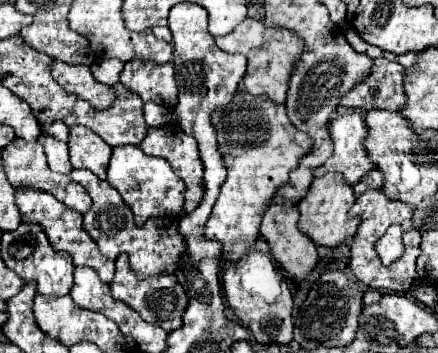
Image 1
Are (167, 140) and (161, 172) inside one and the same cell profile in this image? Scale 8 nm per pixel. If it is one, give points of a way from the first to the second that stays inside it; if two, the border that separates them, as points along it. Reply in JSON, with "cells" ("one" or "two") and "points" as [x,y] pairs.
{"cells":"two","points":[[139,146],[147,155],[166,159],[173,168],[173,171],[185,183],[186,191],[182,214]]}

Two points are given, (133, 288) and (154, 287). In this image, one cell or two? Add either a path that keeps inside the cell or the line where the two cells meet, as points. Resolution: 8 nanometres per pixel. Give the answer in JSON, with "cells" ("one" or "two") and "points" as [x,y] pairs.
{"cells":"one","points":[[141,290]]}

